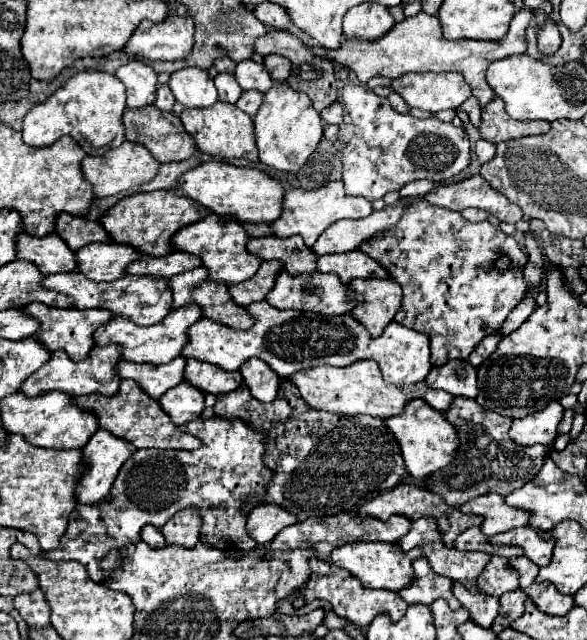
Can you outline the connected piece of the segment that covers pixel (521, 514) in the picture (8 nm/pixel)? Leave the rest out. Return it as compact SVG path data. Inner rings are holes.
M498 493L476 497L474 501L462 505L460 509L462 509L462 513L482 515L484 523L480 525L480 529L488 537L508 531L508 529L514 529L514 527L528 525L528 521L530 521L530 513L526 513L524 509L518 509L518 507L510 507L506 503L506 499Z

